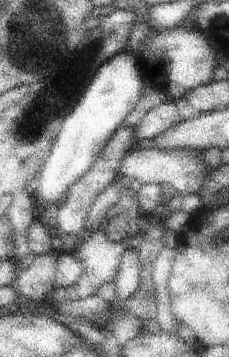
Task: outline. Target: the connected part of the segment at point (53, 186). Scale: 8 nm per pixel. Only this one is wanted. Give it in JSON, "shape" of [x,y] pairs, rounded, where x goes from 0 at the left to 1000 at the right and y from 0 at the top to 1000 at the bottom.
{"shape":[[[533,143],[524,154],[498,154],[480,171],[463,171],[419,210],[402,216],[384,249],[349,272],[349,283],[323,294],[323,305],[279,322],[253,384],[227,401],[218,434],[166,485],[166,529],[148,546],[166,552],[175,574],[201,580],[210,569],[271,569],[271,546],[402,468],[402,457],[428,445],[463,401],[507,378],[507,367],[533,356],[533,339],[576,311],[576,300],[611,277],[620,232],[646,221],[620,210],[620,171],[585,160],[568,143]]]}

